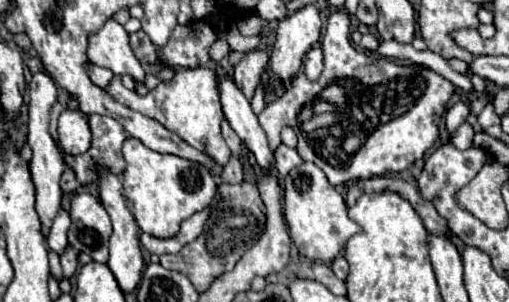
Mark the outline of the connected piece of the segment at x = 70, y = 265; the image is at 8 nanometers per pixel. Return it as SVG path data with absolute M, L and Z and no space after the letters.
M67 245L65 251L63 251L63 255L61 255L61 267L63 267L63 275L67 279L77 271L77 253L73 251L71 245Z

